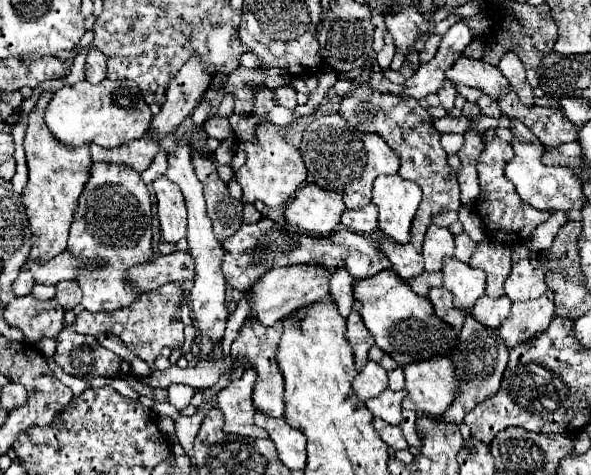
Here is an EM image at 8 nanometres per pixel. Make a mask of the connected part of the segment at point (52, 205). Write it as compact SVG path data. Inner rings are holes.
M52 93L40 95L38 105L28 115L28 129L24 139L30 175L28 175L28 185L22 193L22 201L28 213L28 223L32 231L30 259L38 259L38 261L50 261L58 253L66 251L70 225L74 221L74 209L78 209L78 197L82 195L86 177L90 177L90 165L92 165L86 145L78 149L68 149L50 135L44 123L44 111L50 97Z

